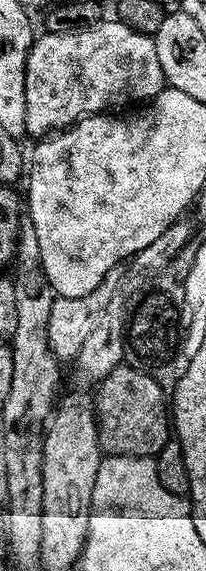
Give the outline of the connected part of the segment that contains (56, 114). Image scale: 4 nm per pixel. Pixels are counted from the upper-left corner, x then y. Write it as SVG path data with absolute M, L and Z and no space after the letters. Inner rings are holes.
M100 20L83 30L57 33L43 32L31 44L25 68L25 124L27 134L50 136L67 129L74 122L91 114L114 111L114 106L127 106L130 102L154 100L165 88L161 60L157 56L157 43L150 34L133 32L118 20Z

